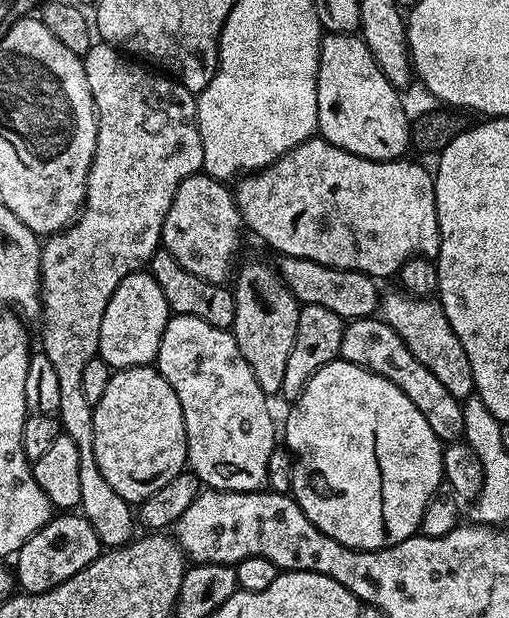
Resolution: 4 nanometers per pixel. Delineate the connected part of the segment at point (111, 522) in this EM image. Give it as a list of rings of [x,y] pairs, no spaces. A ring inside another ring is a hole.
[[[101,42],[91,43],[86,55],[82,57],[82,65],[84,66],[84,74],[88,74],[88,90],[92,90],[94,113],[98,115],[96,150],[92,158],[92,166],[88,170],[86,203],[78,219],[75,220],[69,228],[56,232],[53,236],[45,237],[44,243],[42,244],[42,257],[40,258],[40,274],[42,275],[42,311],[40,313],[40,321],[42,320],[42,344],[40,344],[40,348],[41,351],[45,352],[48,362],[52,362],[52,367],[56,370],[60,381],[60,406],[56,413],[56,419],[64,435],[68,438],[72,438],[72,442],[76,442],[76,451],[80,454],[80,502],[78,503],[80,515],[90,523],[92,530],[96,530],[96,538],[99,542],[107,549],[112,549],[123,548],[124,545],[129,544],[131,540],[135,539],[136,531],[134,532],[134,528],[136,529],[136,516],[132,511],[131,501],[120,498],[120,494],[116,494],[116,490],[112,490],[112,486],[108,486],[104,474],[100,474],[100,466],[96,466],[94,409],[92,405],[85,400],[84,390],[80,382],[84,375],[84,366],[88,366],[88,362],[92,362],[98,356],[100,322],[104,318],[104,310],[108,310],[108,298],[112,298],[112,294],[116,294],[116,286],[120,286],[120,282],[124,282],[124,278],[128,278],[128,274],[143,271],[143,269],[149,265],[151,256],[159,251],[162,242],[162,227],[164,226],[164,218],[168,214],[168,206],[172,206],[172,198],[176,198],[176,190],[180,190],[180,182],[184,182],[184,178],[188,178],[189,176],[197,176],[203,171],[202,159],[204,158],[204,146],[200,142],[198,101],[195,93],[188,91],[185,86],[178,83],[177,80],[165,74],[159,74],[157,71],[135,62],[129,55],[119,52],[118,49],[113,48],[110,44],[103,44]]]

